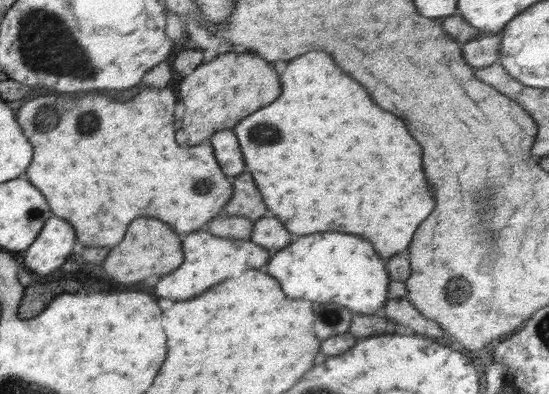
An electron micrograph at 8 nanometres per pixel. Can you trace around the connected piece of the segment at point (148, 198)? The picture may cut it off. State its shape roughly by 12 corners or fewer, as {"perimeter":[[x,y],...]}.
{"perimeter":[[174,92],[24,99],[28,178],[84,246],[232,198]]}

